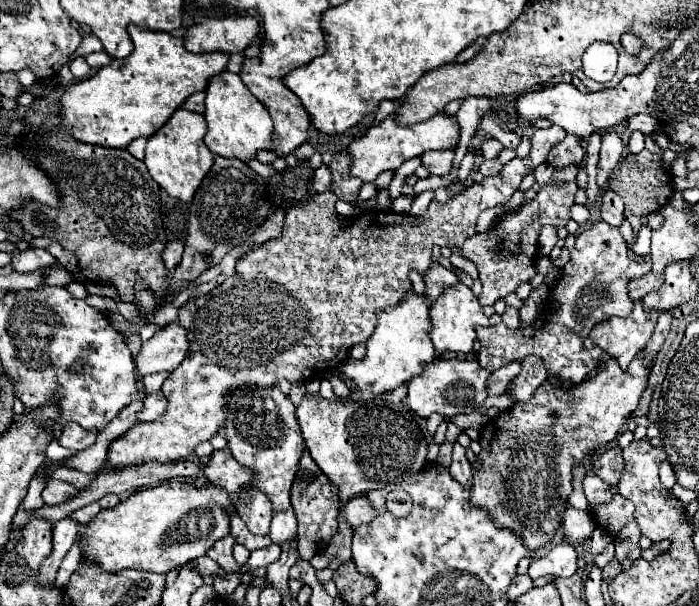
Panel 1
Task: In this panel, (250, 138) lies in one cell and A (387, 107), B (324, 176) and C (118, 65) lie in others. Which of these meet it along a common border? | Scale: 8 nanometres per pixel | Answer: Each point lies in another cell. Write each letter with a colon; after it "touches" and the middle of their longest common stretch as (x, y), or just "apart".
A: apart
B: apart
C: touches (213, 76)

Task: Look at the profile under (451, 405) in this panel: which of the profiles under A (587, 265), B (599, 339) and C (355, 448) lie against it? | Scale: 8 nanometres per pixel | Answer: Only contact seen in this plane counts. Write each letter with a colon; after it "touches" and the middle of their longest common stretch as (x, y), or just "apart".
A: touches (482, 366)
B: apart
C: touches (409, 409)

